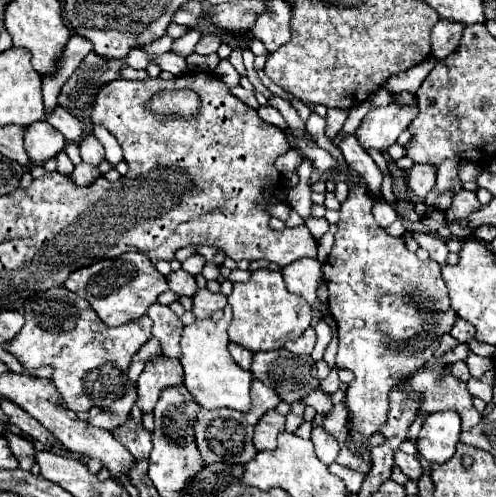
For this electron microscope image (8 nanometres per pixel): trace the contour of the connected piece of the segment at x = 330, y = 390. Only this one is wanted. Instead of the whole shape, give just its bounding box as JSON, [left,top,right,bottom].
[320,370,340,394]

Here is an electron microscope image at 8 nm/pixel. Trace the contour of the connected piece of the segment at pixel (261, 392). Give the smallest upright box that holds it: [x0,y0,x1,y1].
[246,380,280,426]

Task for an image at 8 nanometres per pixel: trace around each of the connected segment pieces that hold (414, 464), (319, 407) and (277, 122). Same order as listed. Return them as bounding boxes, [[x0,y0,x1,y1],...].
[[394,450,422,480],[300,388,332,414],[258,106,288,130]]

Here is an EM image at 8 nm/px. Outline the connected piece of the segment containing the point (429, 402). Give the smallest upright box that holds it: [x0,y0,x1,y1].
[402,368,480,430]

